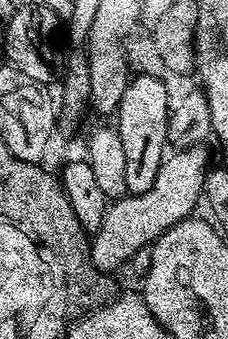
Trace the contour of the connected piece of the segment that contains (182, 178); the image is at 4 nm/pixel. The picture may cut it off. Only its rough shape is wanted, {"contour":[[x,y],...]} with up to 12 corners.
{"contour":[[201,145],[169,154],[141,195],[109,206],[90,239],[98,270],[195,212],[210,170]]}

